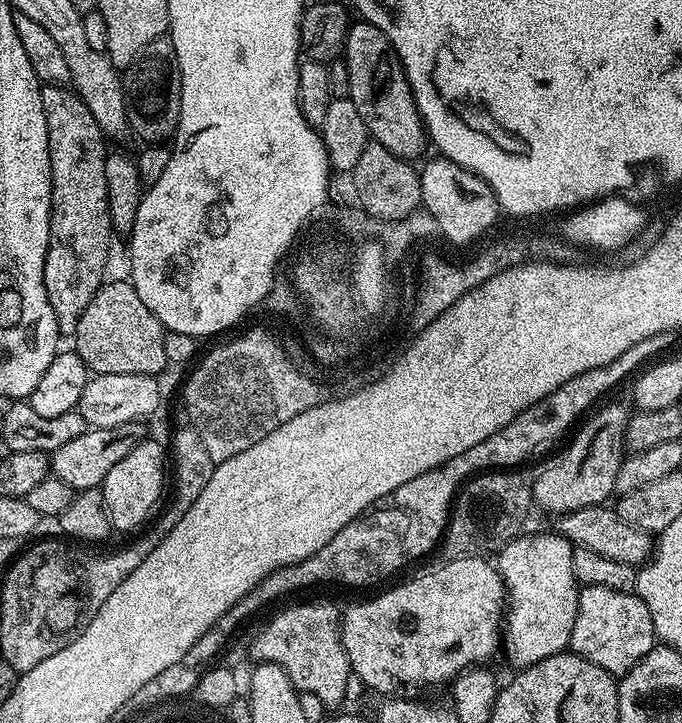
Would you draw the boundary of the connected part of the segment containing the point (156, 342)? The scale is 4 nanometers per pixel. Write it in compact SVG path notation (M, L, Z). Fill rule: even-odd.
M127 279L112 280L100 285L90 298L90 306L82 310L74 333L75 352L88 367L89 373L140 374L159 377L164 367L169 367L164 336L166 329L160 320L138 298L134 286Z

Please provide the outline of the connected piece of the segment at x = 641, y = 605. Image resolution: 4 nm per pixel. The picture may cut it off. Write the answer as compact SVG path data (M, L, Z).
M583 585L578 598L578 614L574 618L571 651L577 656L602 666L620 678L629 672L640 659L657 643L654 622L646 602L632 592L610 590L606 586Z

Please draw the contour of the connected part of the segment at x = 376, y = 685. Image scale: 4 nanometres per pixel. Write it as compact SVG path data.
M483 556L480 557L468 557L462 558L458 561L450 561L448 563L441 563L439 565L440 569L437 570L436 573L428 572L425 576L416 576L413 580L408 580L405 584L400 584L397 588L392 588L389 592L384 592L381 596L376 596L373 600L364 600L361 604L352 604L347 609L346 607L343 609L342 612L342 619L340 622L340 641L344 643L344 649L346 650L346 654L348 655L348 664L352 668L352 674L359 676L362 678L362 682L364 683L365 689L371 690L372 688L376 692L381 692L379 695L384 698L391 698L397 694L403 693L405 690L404 688L408 688L411 684L440 684L443 680L447 680L447 682L452 682L461 672L463 672L469 666L480 666L483 665L486 661L491 658L492 655L497 655L498 649L501 647L502 644L502 617L505 615L506 612L506 593L504 591L504 579L500 577L500 573L498 571L497 565L493 563L491 559L485 558Z

